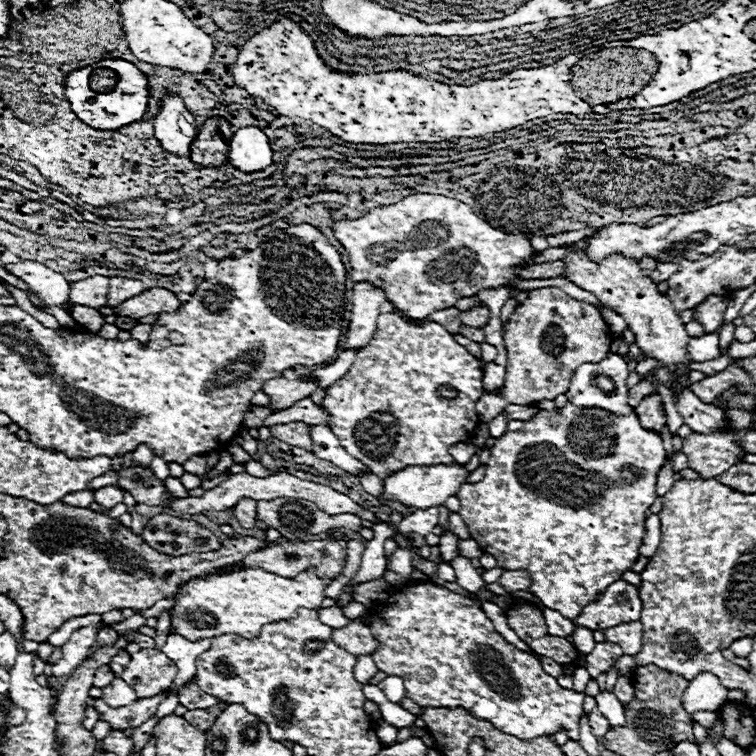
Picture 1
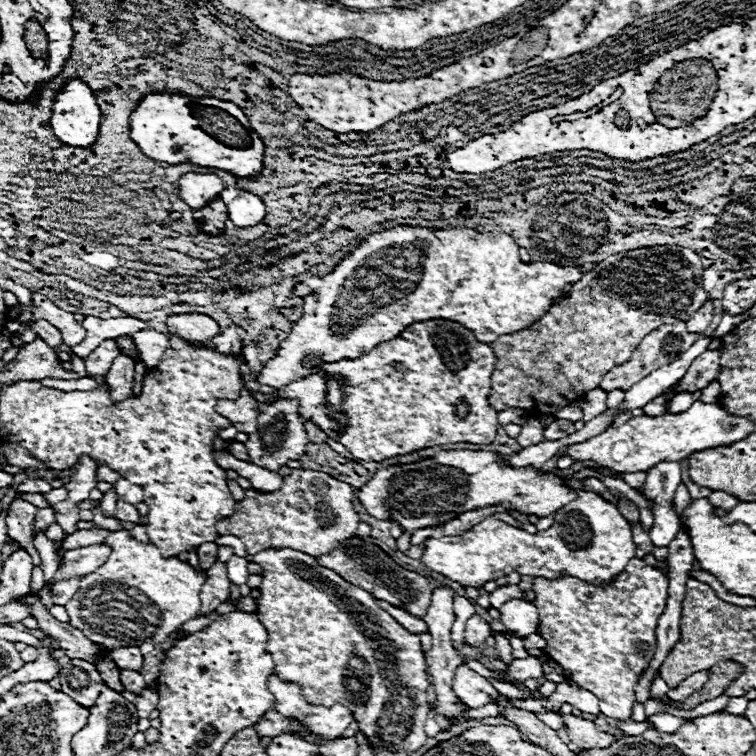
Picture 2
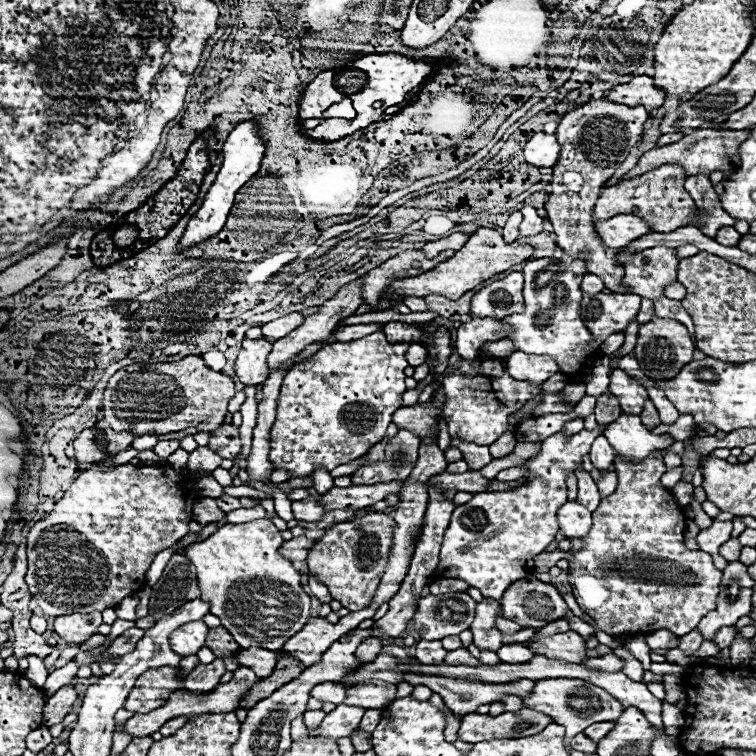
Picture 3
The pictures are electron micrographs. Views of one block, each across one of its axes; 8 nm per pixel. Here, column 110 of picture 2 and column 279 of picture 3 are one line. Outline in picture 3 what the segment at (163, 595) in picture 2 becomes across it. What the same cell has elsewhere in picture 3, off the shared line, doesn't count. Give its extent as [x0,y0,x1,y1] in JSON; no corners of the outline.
[184,518,310,650]

